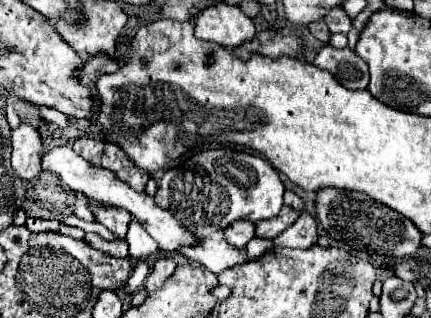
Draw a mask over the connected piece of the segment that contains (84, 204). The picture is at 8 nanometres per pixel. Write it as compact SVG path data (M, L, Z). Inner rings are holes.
M76 194L76 216L80 216L82 220L88 220L88 222L94 222L92 214L88 210L88 198L82 194Z

